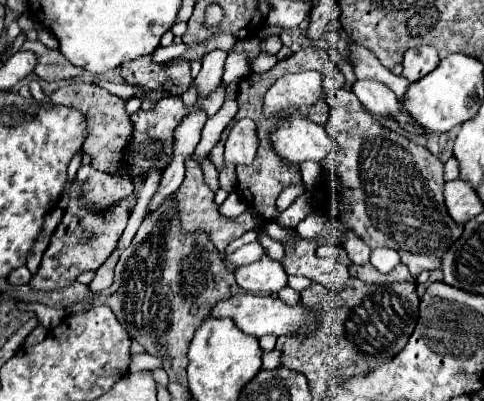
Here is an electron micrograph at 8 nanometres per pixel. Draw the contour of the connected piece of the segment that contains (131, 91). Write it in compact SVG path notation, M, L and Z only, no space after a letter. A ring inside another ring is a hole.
M96 81L96 85L104 87L106 91L118 95L118 97L130 97L136 93L142 93L140 87L128 87L128 83L112 83L112 81Z

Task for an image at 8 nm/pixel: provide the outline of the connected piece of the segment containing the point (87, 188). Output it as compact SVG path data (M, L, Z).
M82 165L78 169L78 183L82 183L82 203L92 209L111 208L132 194L132 183L119 176L102 173L92 169L90 165Z

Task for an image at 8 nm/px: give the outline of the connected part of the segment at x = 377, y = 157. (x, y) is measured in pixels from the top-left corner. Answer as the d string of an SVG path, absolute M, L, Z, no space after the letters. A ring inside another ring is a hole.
M332 91L326 95L330 105L330 119L326 123L326 133L338 147L328 159L320 163L323 168L321 181L311 190L312 199L316 209L322 211L332 223L334 223L334 235L328 241L330 245L344 243L344 231L352 231L358 235L370 249L376 247L390 247L400 253L400 261L408 267L412 277L418 277L420 271L434 271L440 267L440 259L444 251L462 235L462 227L458 223L452 223L448 219L448 213L444 211L444 167L438 157L434 157L426 147L416 145L412 139L408 139L402 133L396 133L384 125L380 125L374 117L370 117L362 107L360 101L352 91ZM343 205L350 207L347 215L338 213Z

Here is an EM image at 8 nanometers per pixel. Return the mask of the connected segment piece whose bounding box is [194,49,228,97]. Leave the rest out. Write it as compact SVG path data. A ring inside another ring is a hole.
M214 49L202 59L202 71L194 79L194 83L200 87L200 95L206 97L212 93L222 83L222 73L224 73L224 61L226 61L226 51Z

